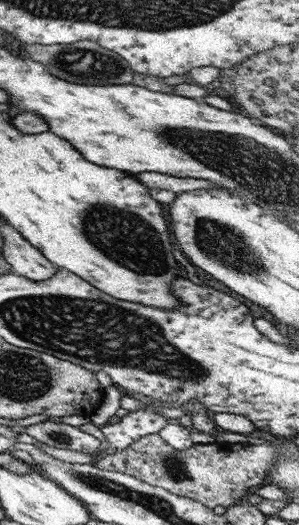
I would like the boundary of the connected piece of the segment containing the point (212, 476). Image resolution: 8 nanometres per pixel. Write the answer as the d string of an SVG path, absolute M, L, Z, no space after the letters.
M158 433L145 435L127 449L98 458L95 466L106 471L134 476L173 494L197 500L203 505L233 506L244 500L247 490L261 487L267 481L269 468L279 451L271 445L227 442L194 444L187 450L175 450Z

